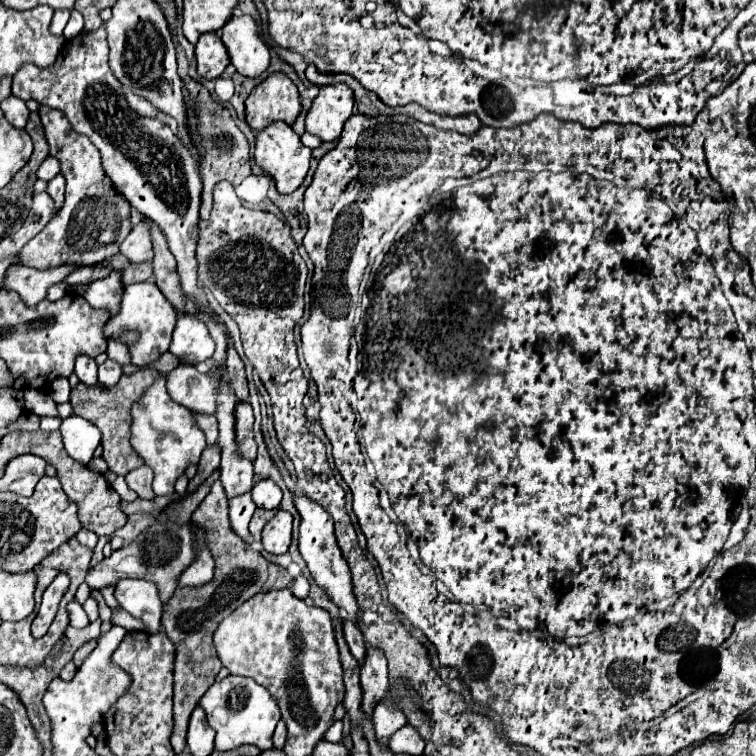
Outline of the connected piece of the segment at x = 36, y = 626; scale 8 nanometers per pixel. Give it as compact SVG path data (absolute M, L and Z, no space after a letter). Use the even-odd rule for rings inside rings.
M60 574L45 590L39 612L31 626L34 638L41 638L46 634L56 616L60 600L67 590L68 576L66 574Z

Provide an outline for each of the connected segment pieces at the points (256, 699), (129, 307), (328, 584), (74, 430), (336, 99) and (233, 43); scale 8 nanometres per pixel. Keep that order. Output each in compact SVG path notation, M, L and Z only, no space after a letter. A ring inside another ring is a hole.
M226 676L220 682L214 682L200 700L200 706L206 712L208 724L216 730L214 748L232 750L242 744L254 744L260 750L272 748L272 734L280 720L280 708L276 698L266 692L264 686L244 676Z
M138 282L130 284L122 292L122 302L120 302L120 312L108 320L104 326L104 336L106 340L118 340L120 332L138 332L136 342L128 342L128 352L130 352L130 362L138 368L144 368L158 360L170 346L170 338L174 332L176 324L176 310L172 304L164 298L164 294L156 288L154 282Z
M292 494L292 502L300 514L300 554L312 574L312 578L316 580L316 584L320 588L324 588L328 592L328 596L332 598L332 602L342 608L344 614L348 616L356 616L356 600L352 596L352 582L350 582L350 572L348 572L348 564L344 564L344 558L340 556L340 548L336 544L336 536L334 536L334 522L332 516L314 500L310 500L308 496L296 496Z
M72 416L62 420L60 432L62 432L64 448L70 454L70 458L88 464L92 460L94 450L100 444L100 430L92 422L80 416Z
M346 84L320 86L306 116L306 132L332 142L340 136L344 122L352 116L354 94Z
M232 16L222 28L222 42L224 42L238 74L248 76L248 78L256 78L270 66L270 50L264 44L264 40L260 38L258 24L254 22L252 16Z

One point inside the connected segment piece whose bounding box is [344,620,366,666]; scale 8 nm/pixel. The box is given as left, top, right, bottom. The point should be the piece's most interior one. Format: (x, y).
(353, 636)

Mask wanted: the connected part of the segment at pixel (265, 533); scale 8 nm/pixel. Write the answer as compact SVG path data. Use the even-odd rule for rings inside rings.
M276 510L276 516L262 530L262 546L270 554L286 554L292 540L292 516Z

